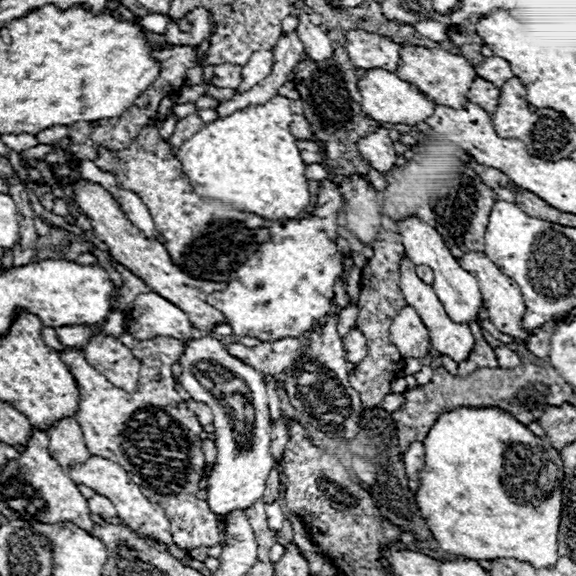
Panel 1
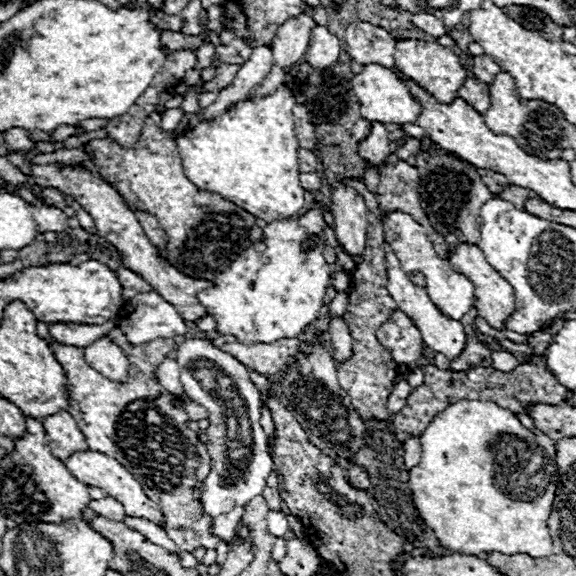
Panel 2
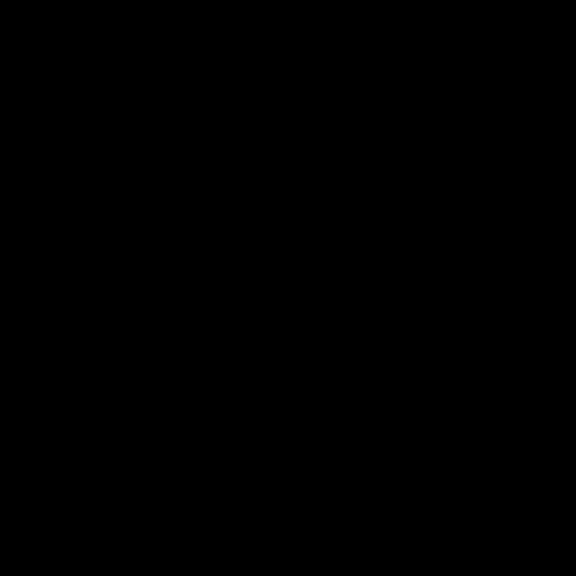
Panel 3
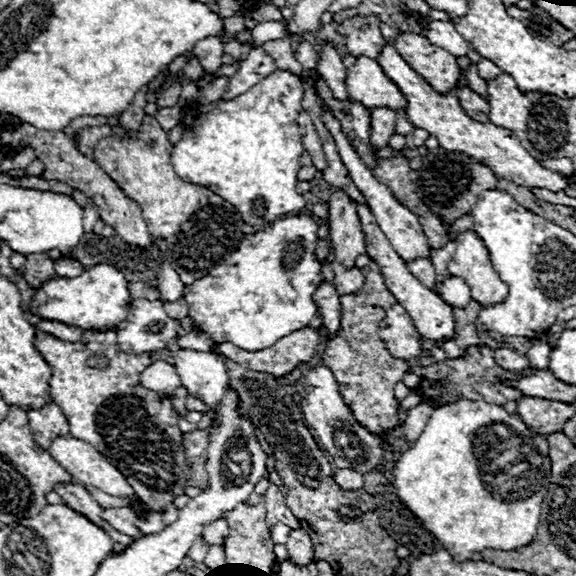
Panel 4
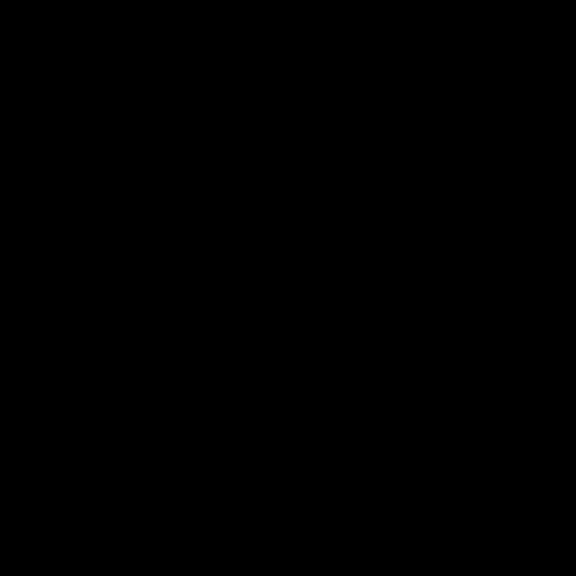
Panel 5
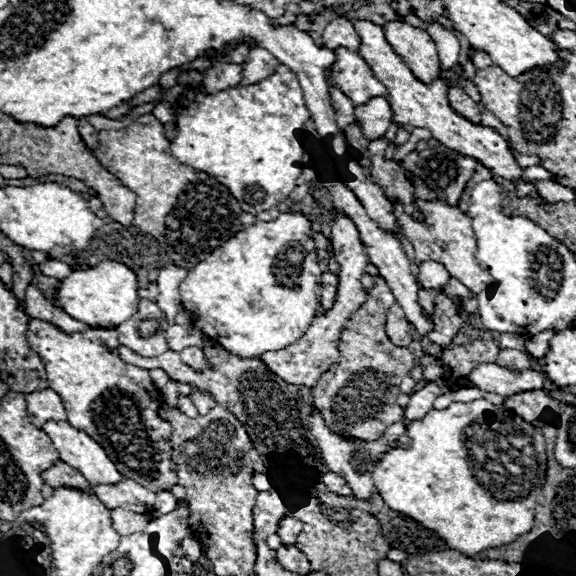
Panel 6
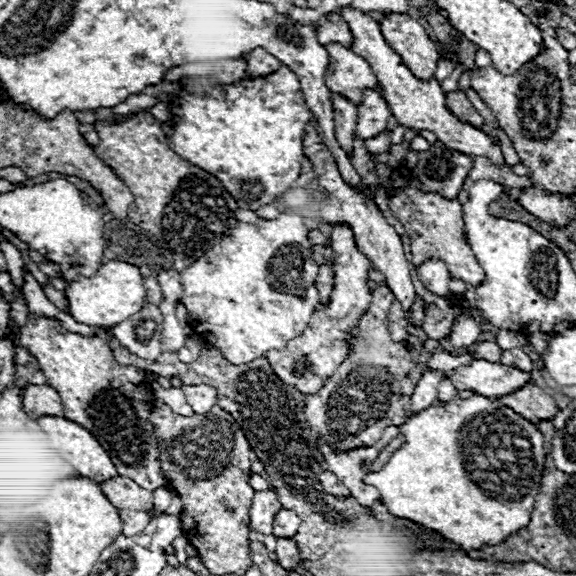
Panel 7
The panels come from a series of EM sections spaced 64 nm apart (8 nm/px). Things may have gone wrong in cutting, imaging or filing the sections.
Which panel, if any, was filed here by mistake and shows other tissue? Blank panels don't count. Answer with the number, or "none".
none

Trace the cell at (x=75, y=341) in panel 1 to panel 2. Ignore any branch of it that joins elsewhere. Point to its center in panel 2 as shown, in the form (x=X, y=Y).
(x=76, y=335)

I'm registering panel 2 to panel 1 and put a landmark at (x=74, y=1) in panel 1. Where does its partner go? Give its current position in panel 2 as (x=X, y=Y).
(x=75, y=1)

